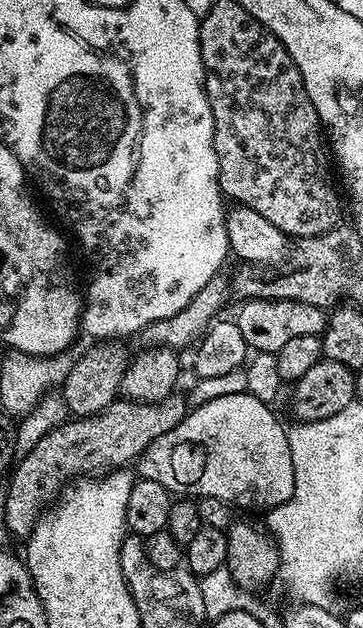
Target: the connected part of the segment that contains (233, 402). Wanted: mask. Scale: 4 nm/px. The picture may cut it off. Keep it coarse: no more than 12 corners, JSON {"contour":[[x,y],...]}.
{"contour":[[247,392],[189,409],[138,459],[176,496],[267,512],[288,430]]}

